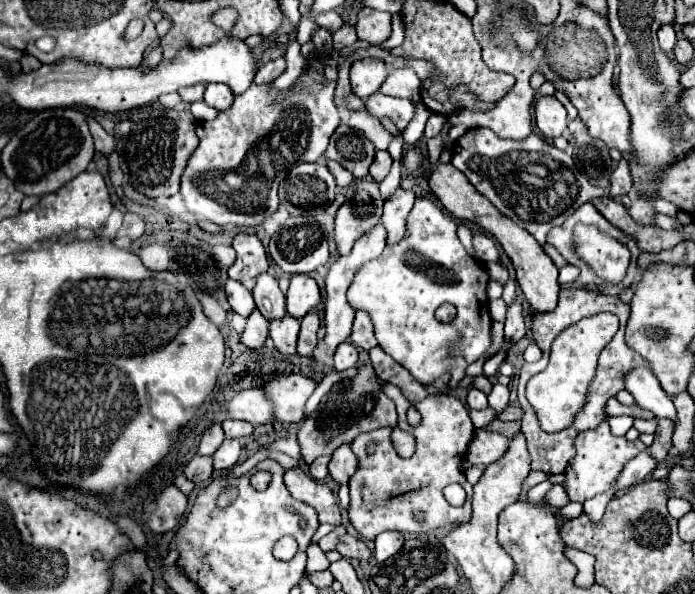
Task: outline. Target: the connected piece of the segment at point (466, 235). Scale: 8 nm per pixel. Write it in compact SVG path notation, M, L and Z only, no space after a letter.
M458 224L458 238L464 244L464 248L468 250L468 254L474 256L474 250L472 250L472 244L470 244L472 242L472 234L470 234L470 228L466 224Z

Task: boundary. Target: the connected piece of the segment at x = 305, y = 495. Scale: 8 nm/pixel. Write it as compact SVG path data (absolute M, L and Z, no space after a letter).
M300 468L286 470L284 482L286 482L288 492L296 500L300 500L304 504L310 504L318 512L320 523L340 524L340 508L334 500L332 490L326 484L312 480Z

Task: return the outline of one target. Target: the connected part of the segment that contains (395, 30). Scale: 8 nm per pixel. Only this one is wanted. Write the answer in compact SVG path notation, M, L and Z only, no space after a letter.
M399 13L392 16L392 31L390 37L379 46L384 49L392 49L402 44L405 38L404 26Z

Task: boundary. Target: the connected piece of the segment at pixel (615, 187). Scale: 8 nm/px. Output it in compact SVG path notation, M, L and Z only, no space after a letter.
M622 158L618 160L614 172L612 172L612 178L610 178L612 186L610 186L610 192L616 194L616 196L624 196L632 190L632 176L630 176L630 168L628 168L628 162Z

